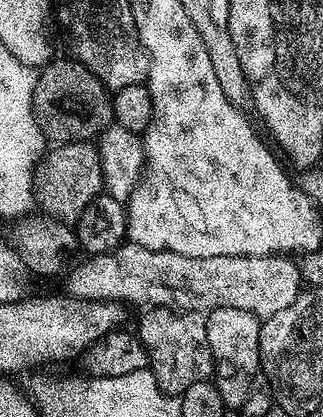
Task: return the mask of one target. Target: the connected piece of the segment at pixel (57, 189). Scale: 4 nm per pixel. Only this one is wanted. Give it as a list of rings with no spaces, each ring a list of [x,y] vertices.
[[[67,141],[54,151],[48,150],[45,162],[37,171],[37,203],[44,207],[46,214],[63,223],[75,224],[89,209],[98,195],[104,194],[103,166],[99,148],[91,141]]]

